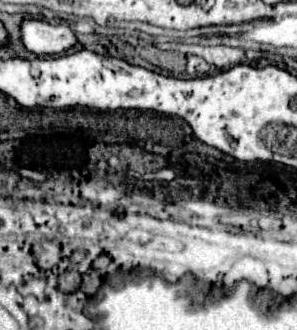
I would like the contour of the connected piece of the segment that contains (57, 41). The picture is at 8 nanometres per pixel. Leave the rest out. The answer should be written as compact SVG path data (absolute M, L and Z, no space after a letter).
M22 19L20 41L34 55L58 55L76 43L74 31L66 23L46 23L40 19Z

